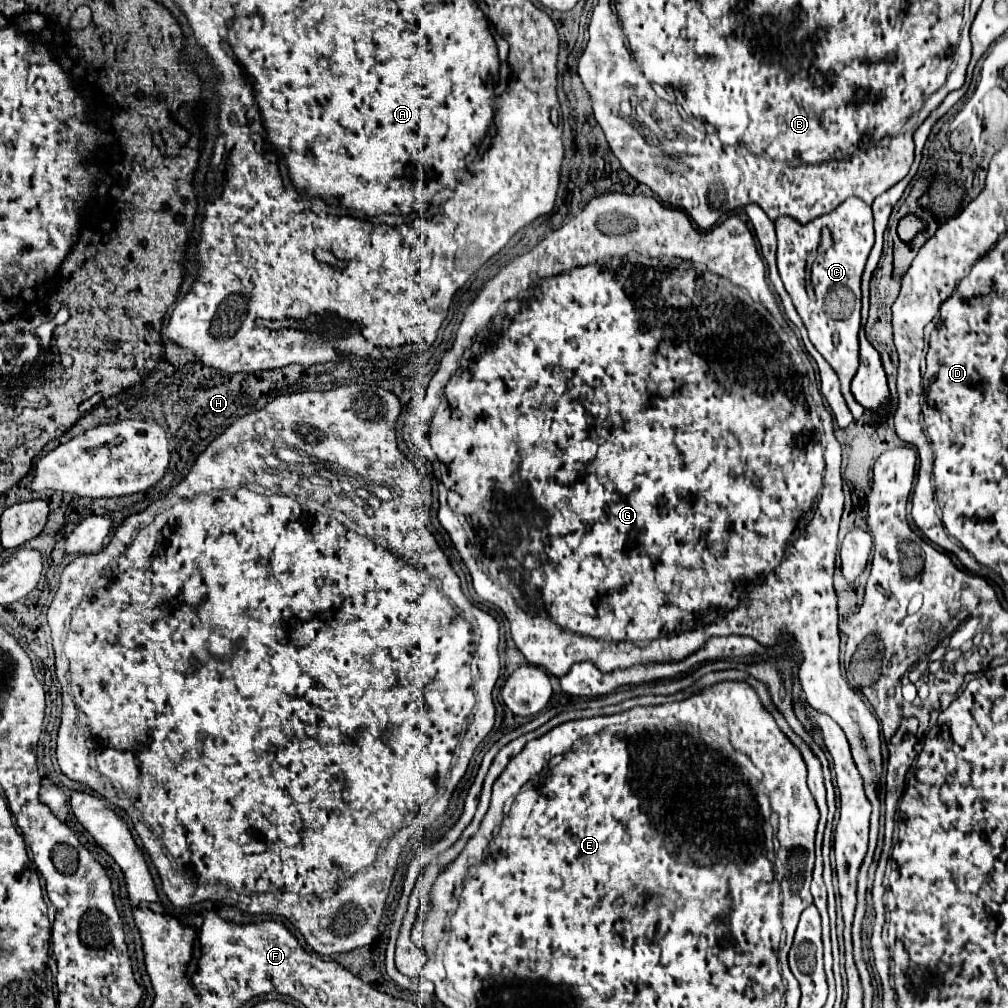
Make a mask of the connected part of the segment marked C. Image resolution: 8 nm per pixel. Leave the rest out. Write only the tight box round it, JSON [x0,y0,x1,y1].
[775,197,875,419]

